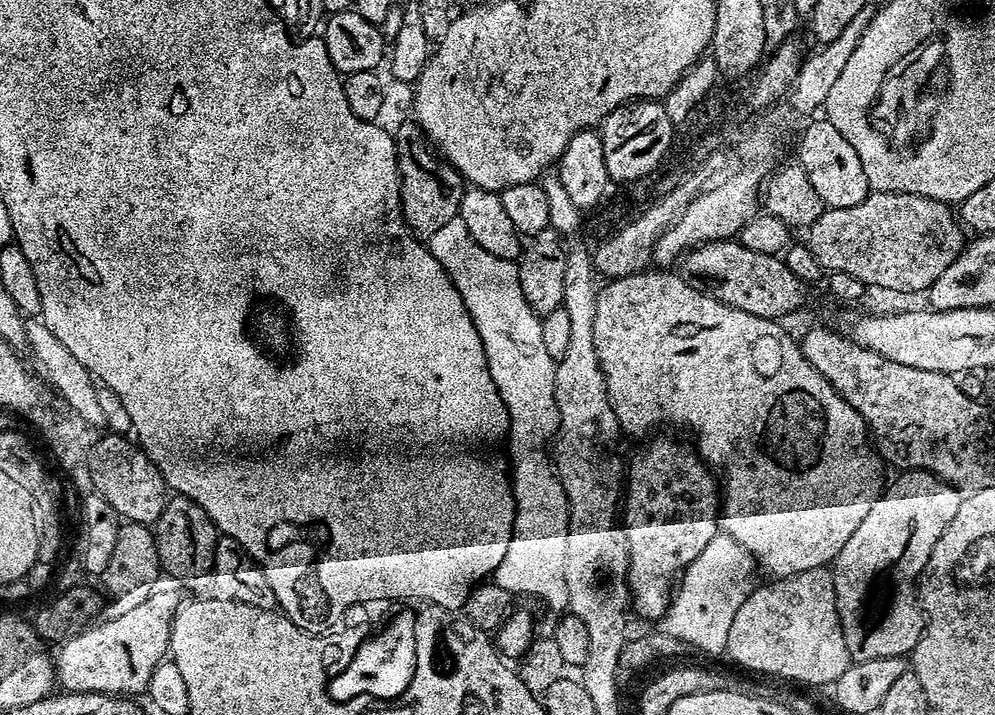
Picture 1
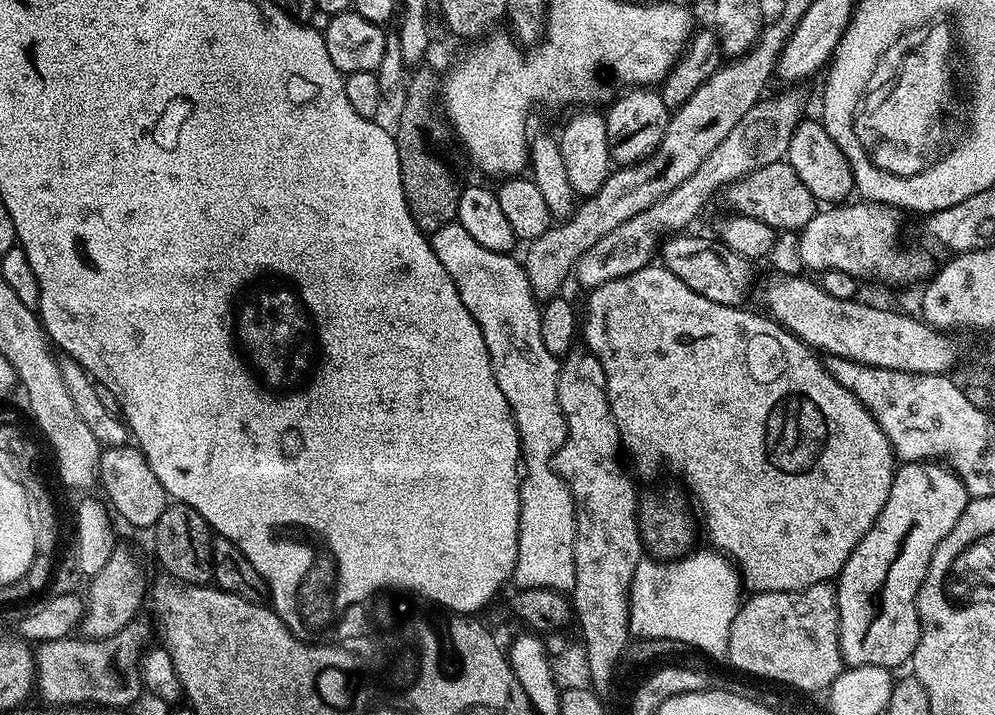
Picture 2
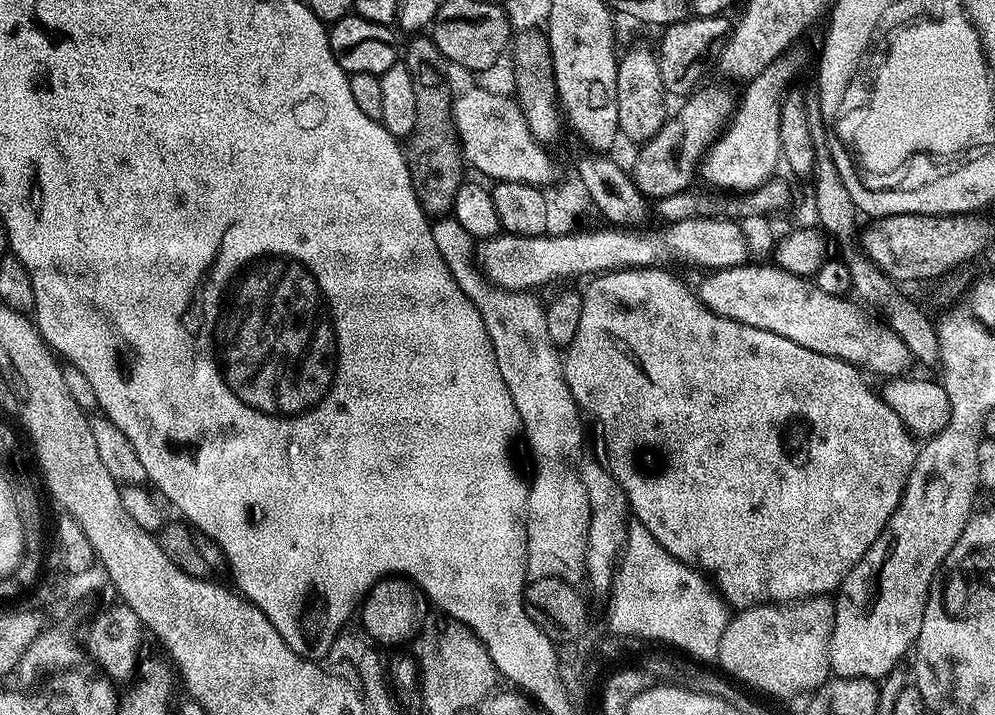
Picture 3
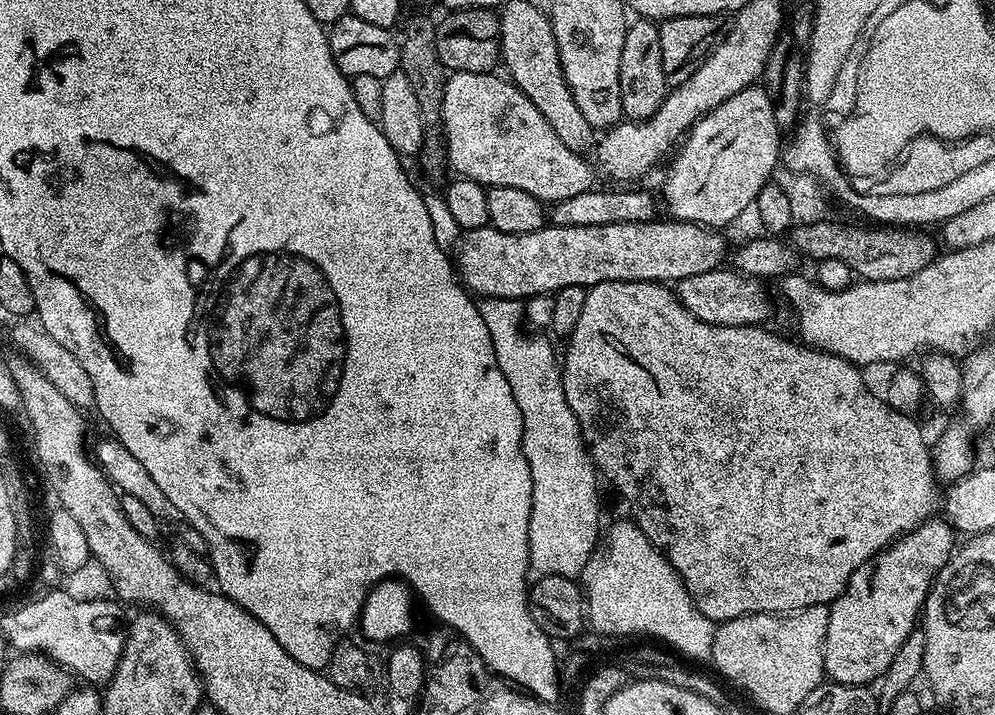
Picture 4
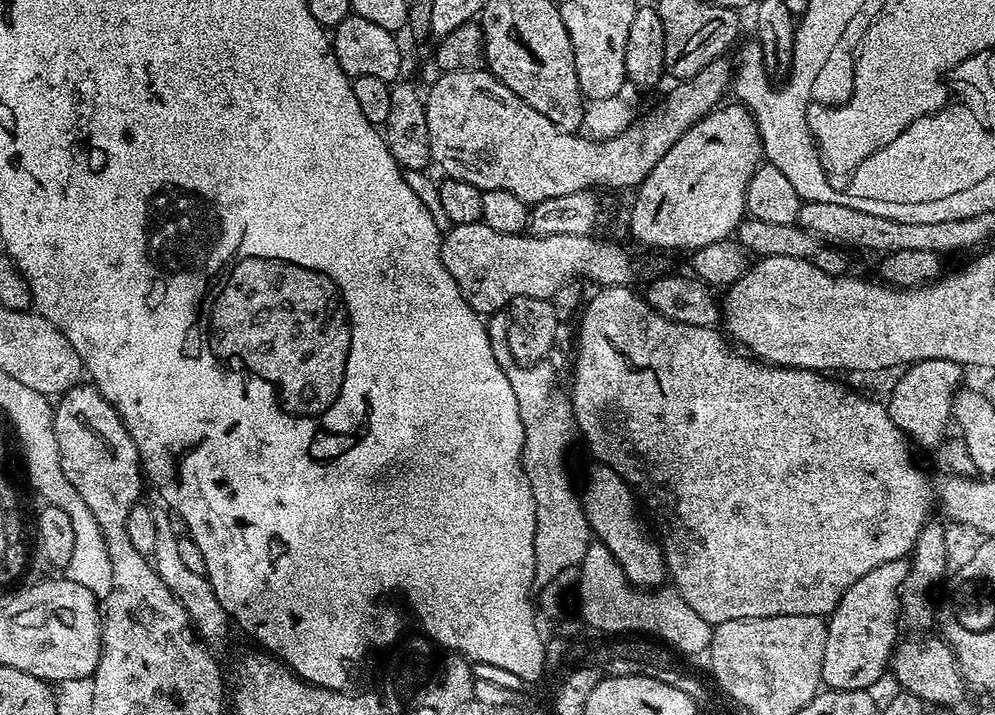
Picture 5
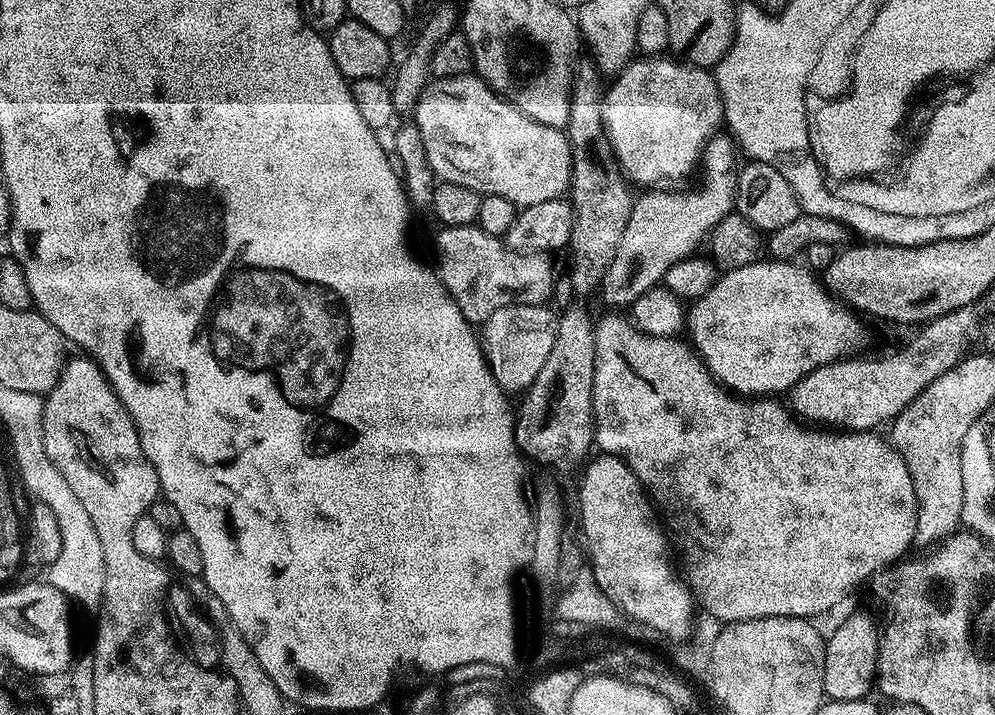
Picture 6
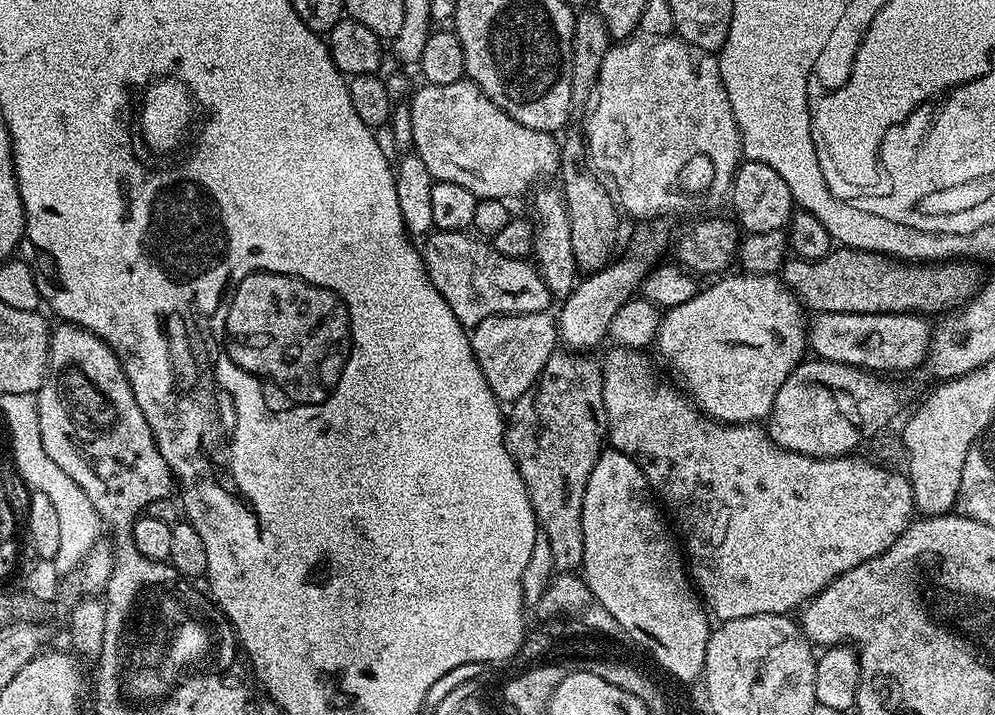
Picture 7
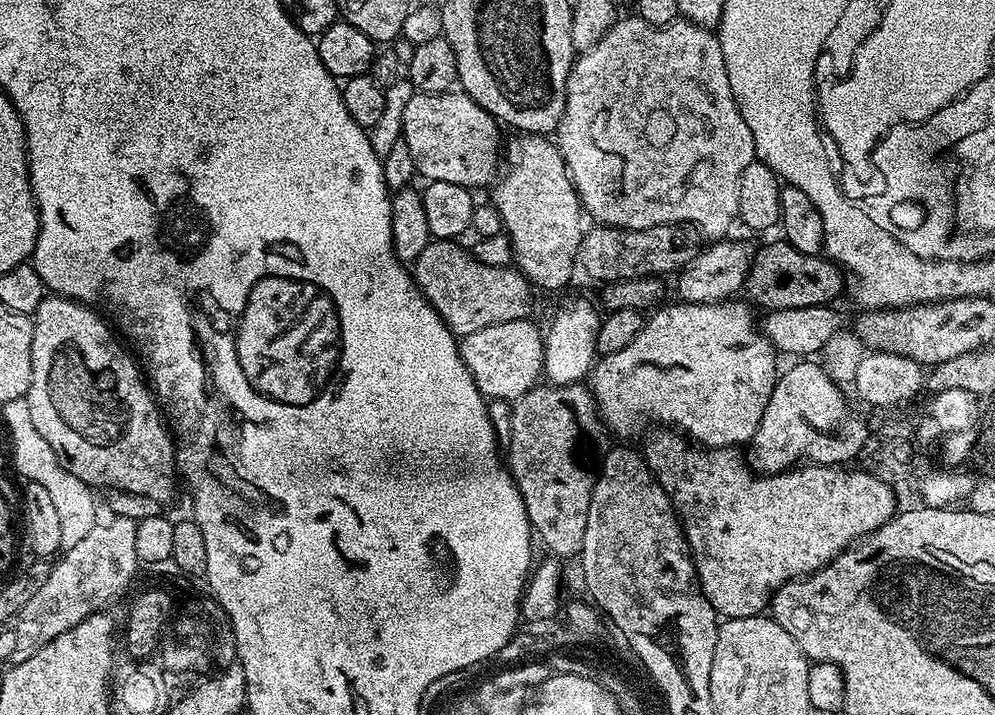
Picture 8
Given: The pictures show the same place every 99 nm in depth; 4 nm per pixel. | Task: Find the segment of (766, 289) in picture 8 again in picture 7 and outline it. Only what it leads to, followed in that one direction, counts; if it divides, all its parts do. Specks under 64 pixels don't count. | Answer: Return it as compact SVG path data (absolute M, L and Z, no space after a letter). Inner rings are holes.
M837 247L831 254L821 260L801 260L799 258L785 259L783 267L780 269L779 279L784 281L784 287L789 292L795 292L797 297L802 301L805 309L811 310L813 313L819 314L822 312L857 312L858 314L874 314L875 312L914 312L917 314L929 314L928 312L940 312L947 304L959 305L961 302L967 301L969 297L977 291L978 280L971 276L966 269L963 268L963 263L956 262L905 262L901 259L893 259L890 256L885 256L878 252L861 252L858 248Z

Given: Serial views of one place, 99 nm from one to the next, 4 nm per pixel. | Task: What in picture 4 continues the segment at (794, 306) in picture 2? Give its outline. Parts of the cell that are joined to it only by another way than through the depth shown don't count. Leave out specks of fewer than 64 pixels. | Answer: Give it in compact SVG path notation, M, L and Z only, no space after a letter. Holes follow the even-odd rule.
M721 266L706 274L694 274L690 278L682 278L675 285L676 297L698 318L707 324L718 326L760 326L772 312L772 300L768 297L765 285L759 279L749 278L735 270Z

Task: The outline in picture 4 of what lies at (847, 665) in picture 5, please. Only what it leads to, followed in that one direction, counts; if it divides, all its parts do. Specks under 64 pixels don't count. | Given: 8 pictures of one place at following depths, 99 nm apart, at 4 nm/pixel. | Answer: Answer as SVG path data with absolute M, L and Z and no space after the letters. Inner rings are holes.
M944 518L936 519L925 520L914 530L893 540L881 552L862 562L862 566L858 566L858 570L850 574L844 593L832 601L828 609L830 626L826 630L824 643L824 670L831 683L868 686L871 685L871 680L879 681L907 636L918 628L918 621L924 611L924 599L928 597L932 582L954 552L952 525Z

